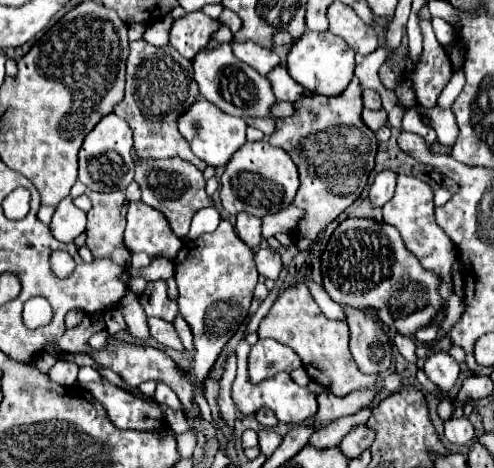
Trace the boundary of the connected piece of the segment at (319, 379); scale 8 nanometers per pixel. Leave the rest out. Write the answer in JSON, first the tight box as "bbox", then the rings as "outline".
{"bbox":[258,284,376,396],"outline":[[[296,284],[276,298],[270,312],[262,318],[262,322],[258,326],[258,336],[272,338],[272,340],[292,348],[300,356],[310,378],[325,388],[328,384],[330,392],[336,396],[346,396],[348,392],[368,388],[376,382],[376,376],[362,374],[358,370],[356,362],[352,360],[352,354],[348,350],[346,322],[328,320],[304,284]]]}

